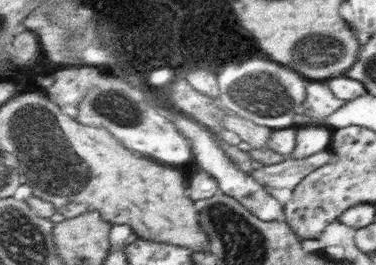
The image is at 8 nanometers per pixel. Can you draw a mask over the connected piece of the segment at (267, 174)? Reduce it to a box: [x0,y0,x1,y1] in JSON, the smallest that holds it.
[247,149,335,188]

